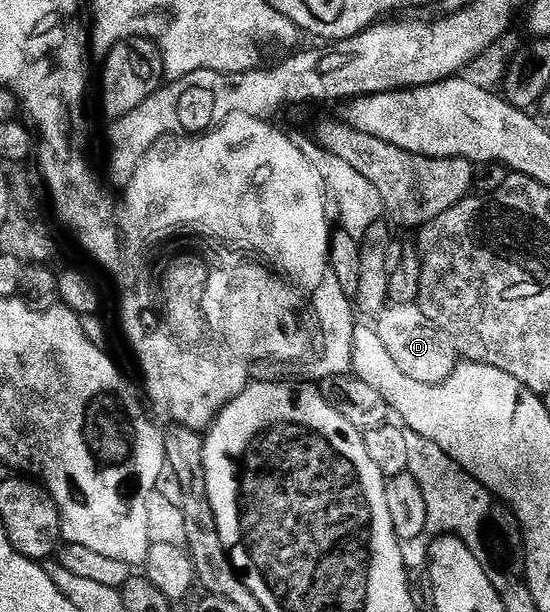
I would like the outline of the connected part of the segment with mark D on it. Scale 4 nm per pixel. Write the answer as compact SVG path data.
M412 303L386 306L385 310L376 316L375 326L379 341L383 341L387 353L391 353L391 361L395 361L395 365L399 365L400 371L411 377L411 381L442 383L447 381L447 377L451 377L451 373L457 368L457 348L435 324L423 317L420 307Z

